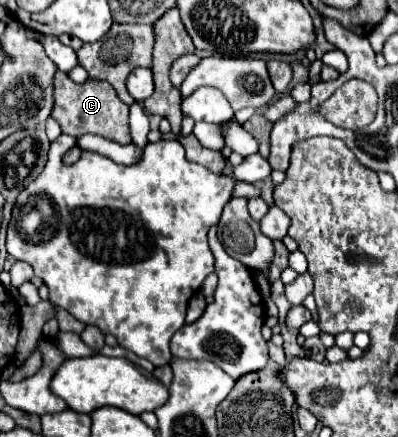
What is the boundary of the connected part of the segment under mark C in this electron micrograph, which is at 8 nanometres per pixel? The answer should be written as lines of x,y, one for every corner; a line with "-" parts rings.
64,72
54,76
54,106
50,114
62,128
64,134
80,138
84,134
98,134
118,144
130,144
130,126
128,126
128,106
116,96
116,90
104,80
88,78
82,84
72,82

